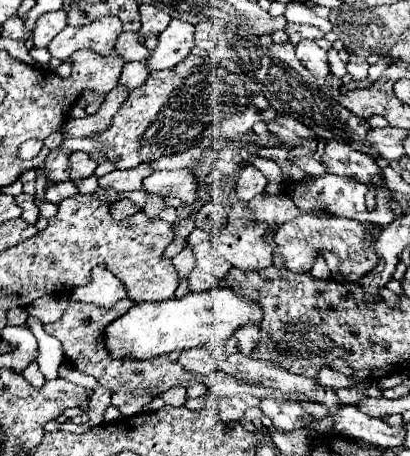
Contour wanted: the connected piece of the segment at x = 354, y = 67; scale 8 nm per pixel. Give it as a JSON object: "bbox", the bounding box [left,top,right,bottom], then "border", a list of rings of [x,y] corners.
{"bbox":[346,55,368,79],"border":[[[352,55],[352,57],[350,57],[346,69],[348,69],[348,73],[350,73],[354,79],[366,79],[366,75],[368,75],[368,63],[366,63],[362,57],[358,57],[358,55]]]}

